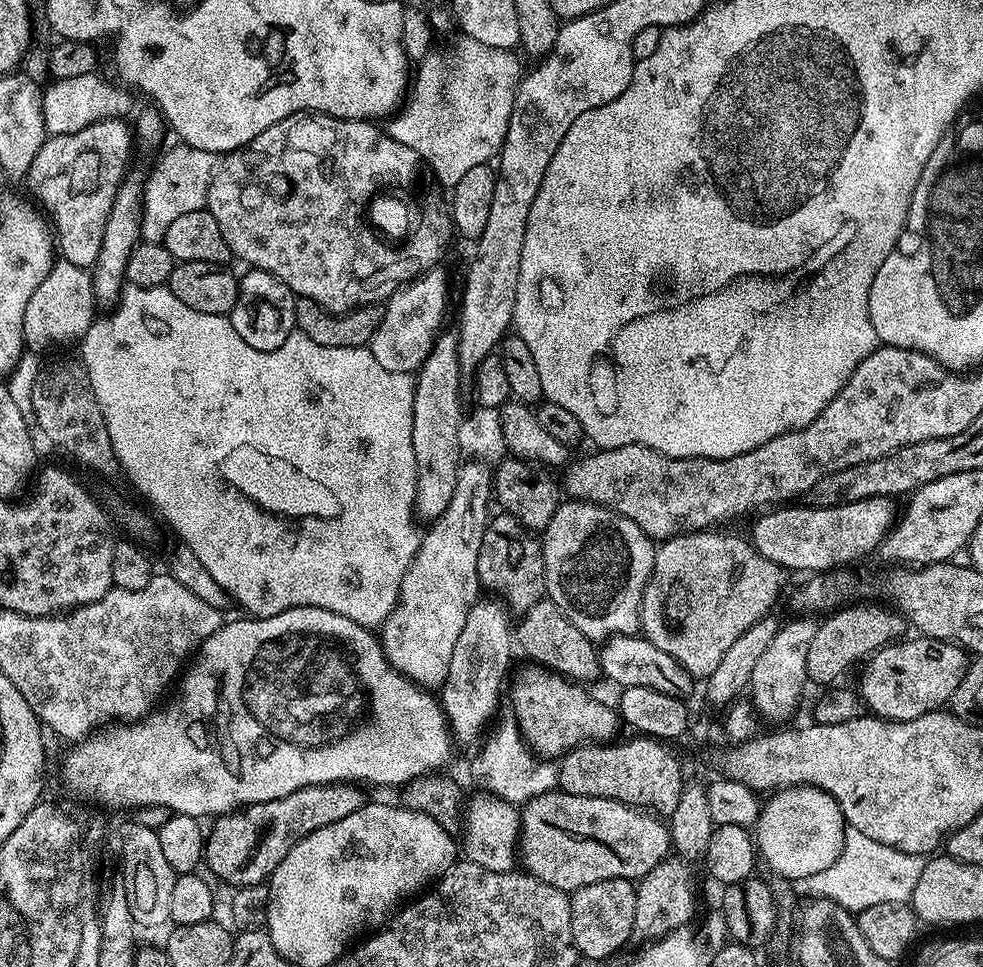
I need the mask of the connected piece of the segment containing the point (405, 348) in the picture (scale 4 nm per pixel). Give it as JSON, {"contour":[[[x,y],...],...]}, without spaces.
{"contour":[[[429,270],[411,284],[388,297],[384,317],[370,341],[374,358],[386,370],[415,373],[430,354],[437,336],[445,327],[444,311],[448,308],[448,280],[440,270]]]}

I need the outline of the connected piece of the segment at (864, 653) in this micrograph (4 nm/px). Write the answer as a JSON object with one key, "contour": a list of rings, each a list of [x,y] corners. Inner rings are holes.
{"contour":[[[856,604],[841,607],[823,617],[822,623],[814,634],[814,642],[810,642],[808,655],[808,680],[828,686],[836,680],[855,660],[864,662],[872,653],[887,648],[889,644],[899,641],[905,635],[906,621],[899,612],[891,607],[879,608],[876,604]],[[852,607],[853,608],[848,608]],[[832,680],[832,681],[831,681]]]}

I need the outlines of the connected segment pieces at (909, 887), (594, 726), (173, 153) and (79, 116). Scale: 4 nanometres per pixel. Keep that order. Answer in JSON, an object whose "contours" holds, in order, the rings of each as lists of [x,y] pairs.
{"contours":[[[[848,830],[844,833],[844,845],[838,858],[814,880],[820,884],[819,895],[841,908],[859,910],[882,902],[906,904],[912,899],[914,886],[924,873],[925,863],[923,855],[903,852],[882,842],[874,842],[874,838],[866,838],[866,834],[861,832]]],[[[528,666],[532,668],[524,668],[516,676],[516,685],[512,688],[512,708],[516,711],[516,717],[514,717],[514,723],[517,728],[520,730],[521,736],[524,737],[525,744],[532,749],[533,753],[540,758],[560,758],[563,757],[565,752],[570,752],[574,748],[581,747],[589,742],[612,742],[617,739],[618,733],[616,731],[619,728],[622,728],[622,721],[618,715],[617,709],[604,708],[604,704],[600,700],[595,700],[590,693],[586,692],[585,687],[579,686],[577,683],[574,683],[572,680],[565,678],[543,666]]],[[[177,143],[177,148],[172,148],[164,156],[160,169],[149,179],[144,186],[144,211],[141,217],[142,240],[145,244],[163,244],[164,235],[176,218],[182,218],[182,214],[201,211],[208,202],[208,187],[212,177],[218,171],[218,156],[214,152],[203,152],[197,148],[189,148],[187,144]]],[[[96,72],[65,80],[53,79],[52,85],[43,89],[45,126],[49,137],[74,134],[99,120],[127,117],[127,112],[132,108],[133,93],[127,87],[117,87],[109,80],[103,80]]]]}

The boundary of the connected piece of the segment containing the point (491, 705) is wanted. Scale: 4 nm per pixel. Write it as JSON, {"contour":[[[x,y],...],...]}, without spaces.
{"contour":[[[499,598],[484,599],[477,599],[470,614],[466,614],[462,635],[450,657],[450,674],[438,696],[453,737],[464,744],[472,744],[485,735],[484,727],[500,704],[500,691],[504,688],[504,675],[512,660],[512,648],[514,652],[514,624],[508,621],[509,609]]]}

